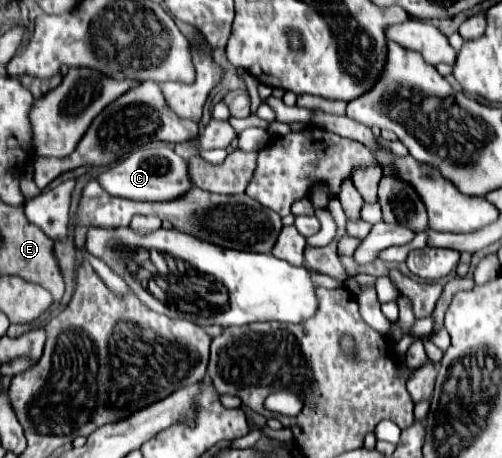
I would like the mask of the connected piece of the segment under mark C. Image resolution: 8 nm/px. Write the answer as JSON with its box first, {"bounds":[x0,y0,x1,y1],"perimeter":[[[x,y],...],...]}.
{"bounds":[98,148,194,202],"perimeter":[[[140,148],[118,160],[104,174],[100,174],[98,182],[112,196],[120,196],[128,200],[142,200],[142,202],[176,200],[194,188],[194,182],[188,172],[188,162],[180,158],[172,148],[154,148],[154,150]]]}

